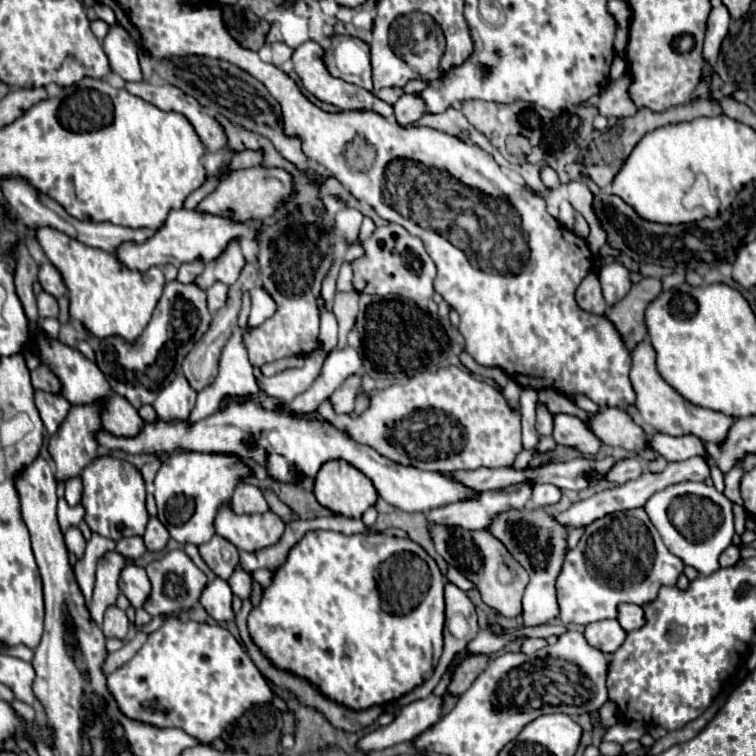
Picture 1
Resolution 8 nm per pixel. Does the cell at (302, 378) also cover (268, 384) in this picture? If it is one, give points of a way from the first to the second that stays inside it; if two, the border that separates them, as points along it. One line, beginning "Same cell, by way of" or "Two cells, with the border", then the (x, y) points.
Same cell, by way of (285, 380)

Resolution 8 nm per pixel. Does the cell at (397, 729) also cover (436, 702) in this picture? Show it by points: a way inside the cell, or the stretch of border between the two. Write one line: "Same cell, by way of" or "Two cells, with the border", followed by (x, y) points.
Same cell, by way of (416, 725)

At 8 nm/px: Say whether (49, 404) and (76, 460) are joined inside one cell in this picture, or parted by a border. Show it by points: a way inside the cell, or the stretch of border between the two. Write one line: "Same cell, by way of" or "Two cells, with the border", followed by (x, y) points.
Two cells, with the border (48, 436), (54, 435), (59, 430), (67, 415), (69, 415), (72, 406)

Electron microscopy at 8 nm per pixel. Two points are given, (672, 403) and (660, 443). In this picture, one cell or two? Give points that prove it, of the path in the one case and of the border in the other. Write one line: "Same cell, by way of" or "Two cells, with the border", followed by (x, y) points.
Two cells, with the border (654, 432), (666, 433), (672, 436), (681, 436), (686, 434), (695, 435), (695, 437), (701, 439), (701, 441), (703, 441), (703, 443), (708, 446)

